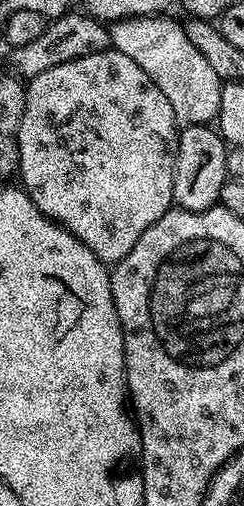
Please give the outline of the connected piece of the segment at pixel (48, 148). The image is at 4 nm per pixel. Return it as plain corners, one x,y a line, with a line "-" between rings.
114,48
102,50
89,56
81,56
77,60
69,60
65,64
57,64
57,68
49,68
45,72
38,74
36,78
30,79
26,83
25,108
21,116
21,128
19,129
19,168
18,177
23,177
21,181
22,189
37,204
37,208
47,218
51,218
59,226
64,226
93,256
97,256
104,264
114,264
119,262
141,240
141,232
173,206
173,176
175,175
175,144
177,141
177,123
173,112
173,105
166,98
161,88
145,74
144,69
139,68
133,60
123,55
121,51

